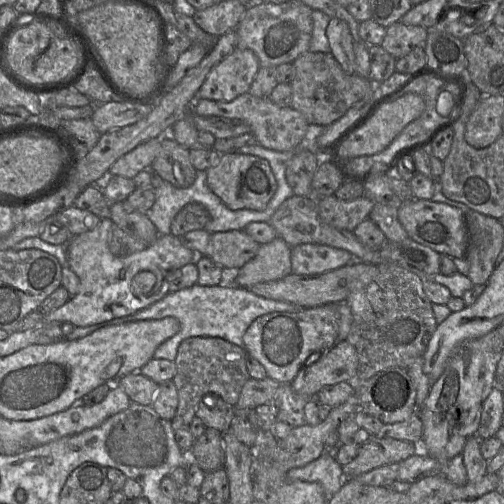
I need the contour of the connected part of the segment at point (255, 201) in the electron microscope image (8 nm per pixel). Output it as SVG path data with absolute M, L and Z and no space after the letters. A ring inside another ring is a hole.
M238 152L221 154L219 161L207 169L209 188L232 210L264 210L277 191L277 181L270 163L254 155Z

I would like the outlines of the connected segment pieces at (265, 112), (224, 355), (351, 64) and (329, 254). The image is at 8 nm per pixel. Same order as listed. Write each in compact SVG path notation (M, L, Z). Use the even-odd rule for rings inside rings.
M246 92L229 102L197 98L191 112L199 116L218 116L229 119L240 119L250 127L257 144L270 150L285 152L294 149L304 138L309 123L302 113L292 107L280 107L270 98L260 98Z
M190 337L181 342L175 359L174 382L178 393L176 414L171 421L172 428L188 428L196 416L198 404L208 393L219 395L227 404L235 406L243 385L249 380L245 348L220 337Z
M331 18L326 28L326 36L330 53L341 68L346 73L355 73L354 40L347 23L337 18Z
M300 244L291 249L291 274L319 275L355 261L346 250L327 245Z

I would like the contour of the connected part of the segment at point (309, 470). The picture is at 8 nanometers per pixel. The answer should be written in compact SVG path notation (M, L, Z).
M325 451L319 458L303 467L292 468L287 472L288 480L320 483L327 500L340 490L347 480L342 465L336 460L333 451Z

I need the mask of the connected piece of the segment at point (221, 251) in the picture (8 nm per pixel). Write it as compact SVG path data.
M244 230L210 233L208 256L231 276L254 258L259 247Z

